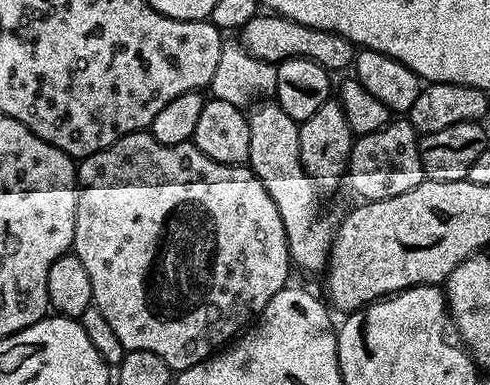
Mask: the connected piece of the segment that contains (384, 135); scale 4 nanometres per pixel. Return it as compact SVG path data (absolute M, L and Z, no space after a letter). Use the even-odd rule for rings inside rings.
M389 120L386 127L373 133L361 133L353 140L346 181L352 184L361 202L381 201L402 195L421 185L424 180L418 134L408 120Z

